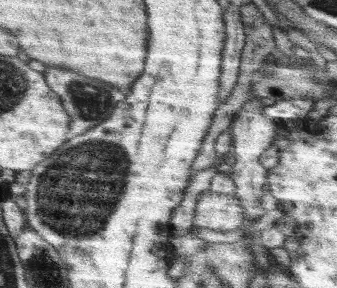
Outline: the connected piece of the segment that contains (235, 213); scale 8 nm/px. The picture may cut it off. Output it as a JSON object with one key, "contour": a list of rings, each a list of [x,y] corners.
{"contour":[[[209,189],[201,193],[195,211],[194,225],[214,231],[236,229],[245,220],[244,209],[234,194],[219,194]]]}

